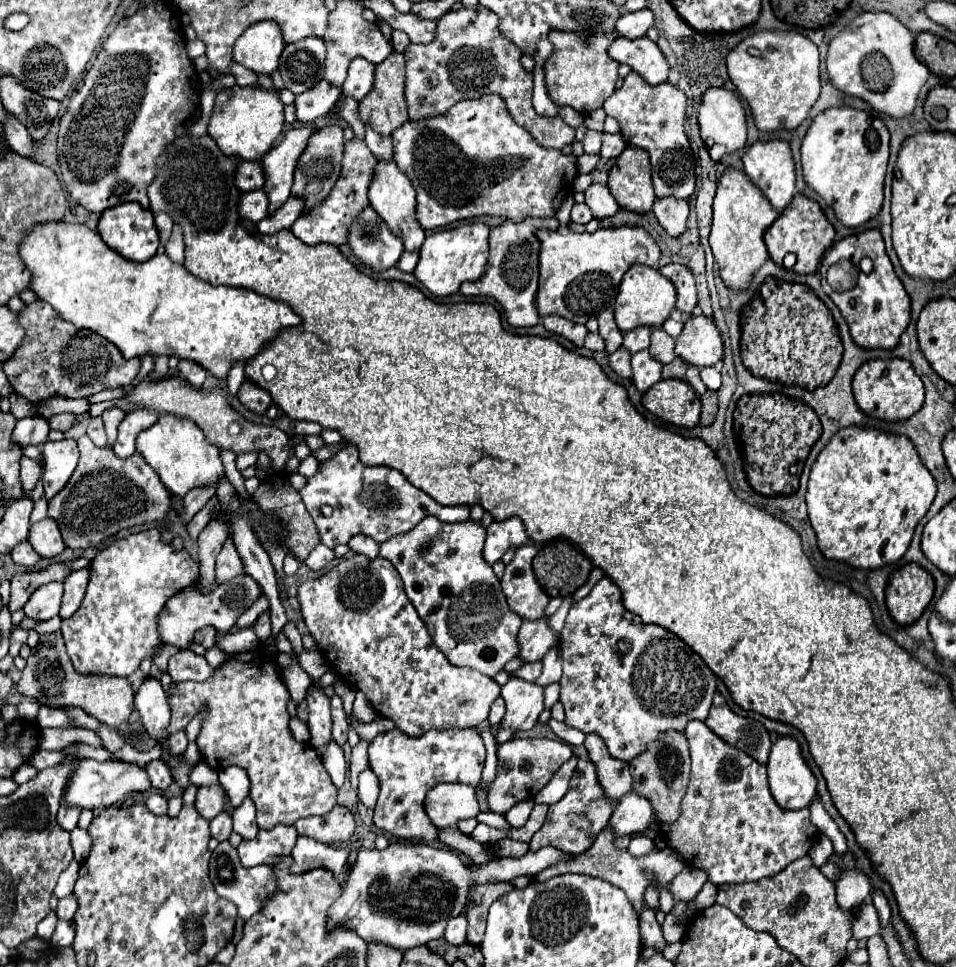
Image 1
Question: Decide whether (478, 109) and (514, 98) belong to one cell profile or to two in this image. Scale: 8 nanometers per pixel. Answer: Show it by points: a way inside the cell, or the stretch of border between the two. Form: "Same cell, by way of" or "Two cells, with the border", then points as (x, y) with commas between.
Two cells, with the border (440, 117), (449, 108), (455, 106), (457, 102), (479, 99), (482, 95), (487, 94), (498, 94), (505, 101), (513, 120), (531, 134)

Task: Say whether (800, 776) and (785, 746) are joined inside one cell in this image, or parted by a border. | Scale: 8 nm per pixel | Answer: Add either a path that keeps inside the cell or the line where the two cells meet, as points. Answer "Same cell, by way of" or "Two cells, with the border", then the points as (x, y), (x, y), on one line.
Same cell, by way of (793, 760)

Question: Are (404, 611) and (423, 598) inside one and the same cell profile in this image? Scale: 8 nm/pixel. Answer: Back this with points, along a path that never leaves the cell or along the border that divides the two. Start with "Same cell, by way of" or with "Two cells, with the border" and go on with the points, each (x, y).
Two cells, with the border (386, 558), (399, 573), (407, 598), (415, 606), (419, 618), (428, 627), (435, 646), (442, 652)

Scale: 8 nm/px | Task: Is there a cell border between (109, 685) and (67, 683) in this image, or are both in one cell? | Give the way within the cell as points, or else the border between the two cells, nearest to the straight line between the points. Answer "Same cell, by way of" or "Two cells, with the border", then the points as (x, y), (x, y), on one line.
Same cell, by way of (88, 681)

